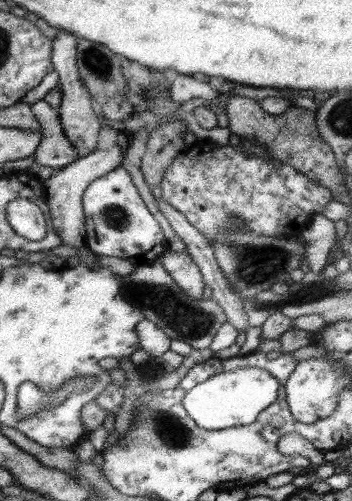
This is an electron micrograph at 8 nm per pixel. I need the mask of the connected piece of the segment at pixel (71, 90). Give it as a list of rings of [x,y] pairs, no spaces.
[[[60,30],[60,32],[56,34],[56,38],[51,41],[51,62],[53,63],[53,71],[56,71],[56,74],[59,76],[59,85],[63,92],[59,106],[59,117],[64,130],[64,135],[76,149],[86,154],[96,150],[100,131],[100,120],[92,110],[89,90],[81,79],[77,68],[77,38],[78,37],[72,32]]]

